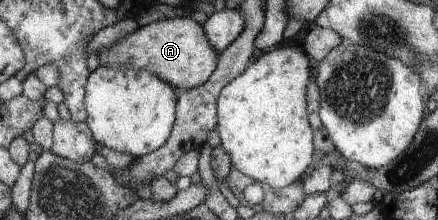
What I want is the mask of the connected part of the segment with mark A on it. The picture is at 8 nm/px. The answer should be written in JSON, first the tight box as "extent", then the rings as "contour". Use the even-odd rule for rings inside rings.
{"extent":[99,17,220,90],"contour":[[[175,17],[141,26],[129,36],[119,40],[101,52],[99,67],[123,67],[124,69],[142,68],[152,71],[157,78],[172,83],[180,90],[201,86],[216,70],[220,51],[209,42],[204,26],[191,18]]]}

